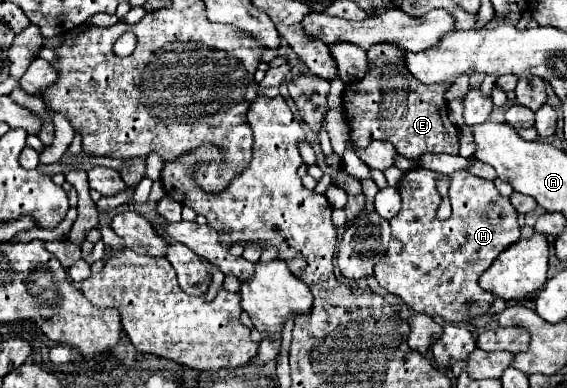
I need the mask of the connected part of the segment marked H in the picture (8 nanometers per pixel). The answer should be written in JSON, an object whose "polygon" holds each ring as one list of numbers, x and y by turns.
{"polygon":[[416,167,404,173,398,185,398,191,402,197,402,209,390,221,390,227,392,227,390,247,382,263,376,265,374,277,380,283,380,287,384,287,388,293,402,297,404,303,418,313,428,313,430,317,440,315,444,321,450,321,450,323,470,321,474,317,484,315,488,311,488,305,494,301,494,295,486,293,478,285,478,279,504,249,508,249,520,239,520,225,516,221,518,213,512,207,510,199,502,197,496,191,492,181,480,179,470,171,456,171,450,175,450,193,448,193,448,199,452,203,452,215,446,221,440,221,436,217,436,211,442,197,436,189,436,177,438,175,434,171,428,171,422,167]]}

